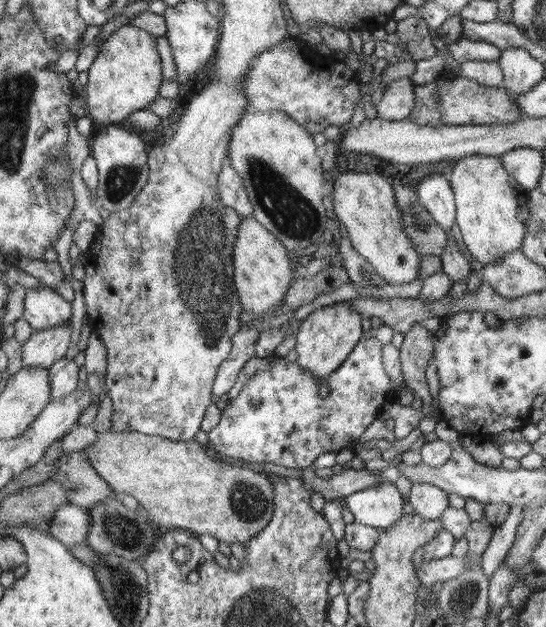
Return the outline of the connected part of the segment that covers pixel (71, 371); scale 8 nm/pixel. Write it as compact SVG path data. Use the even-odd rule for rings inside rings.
M65 356L61 357L49 369L51 400L63 401L67 395L73 393L77 381L79 381L77 364Z

